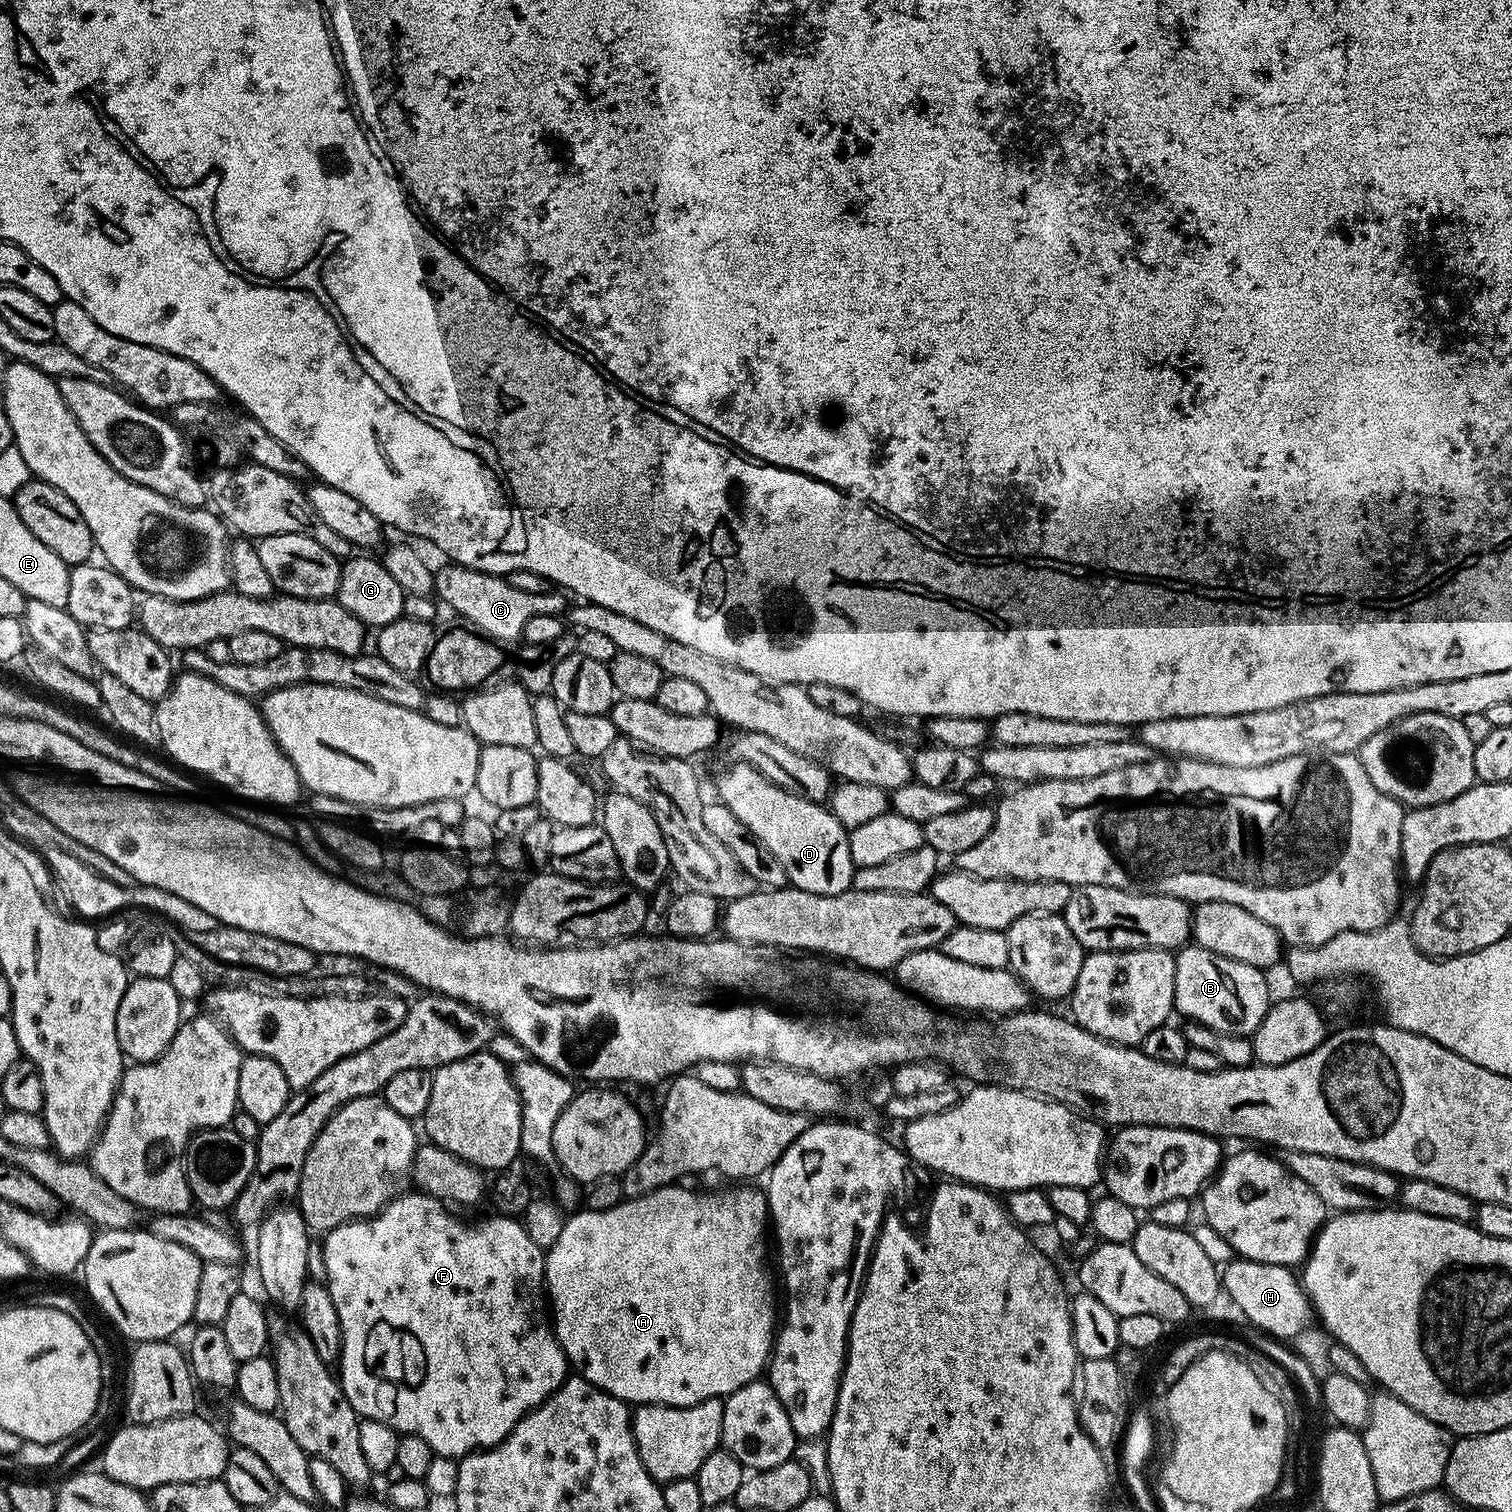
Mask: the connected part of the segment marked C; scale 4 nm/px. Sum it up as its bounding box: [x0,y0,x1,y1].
[434,567,570,641]

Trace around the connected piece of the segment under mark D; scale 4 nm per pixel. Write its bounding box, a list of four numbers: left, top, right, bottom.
[716,764,852,896]

